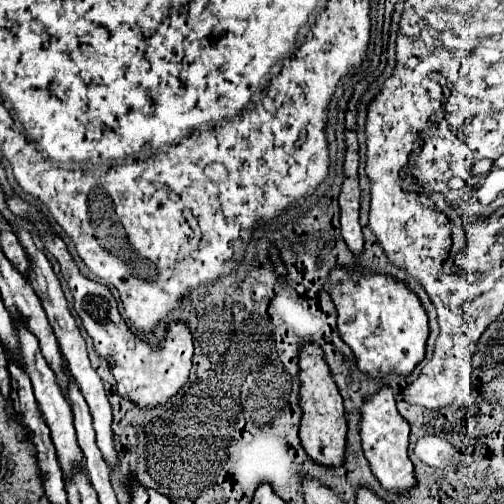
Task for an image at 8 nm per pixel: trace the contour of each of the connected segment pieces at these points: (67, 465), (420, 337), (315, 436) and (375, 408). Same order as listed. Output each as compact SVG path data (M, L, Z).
M14 320L14 326L16 326L16 334L18 334L18 342L20 342L20 354L22 354L22 364L26 366L26 372L32 380L32 386L34 386L34 396L38 400L38 406L40 406L40 412L44 416L44 422L48 424L50 428L50 434L52 434L52 442L56 446L56 452L58 452L58 462L60 462L60 468L62 472L70 472L70 468L76 468L78 464L82 464L82 452L78 448L78 440L74 436L74 424L72 424L72 416L70 416L70 404L68 400L62 396L62 390L56 382L56 376L54 376L54 370L46 364L42 352L40 352L40 346L38 346L38 338L26 328L24 320Z
M332 268L326 290L338 310L342 340L354 350L358 368L370 376L396 372L408 376L424 358L428 318L420 298L400 280L382 272L356 272Z
M302 344L300 358L298 358L298 378L300 378L300 408L302 408L302 420L300 420L300 440L304 450L312 456L312 460L326 464L330 468L336 468L342 464L344 446L346 446L346 420L344 420L344 406L342 396L336 388L336 382L330 374L330 368L324 360L324 350L314 344Z
M382 386L378 392L366 396L362 404L362 416L360 416L360 438L362 438L362 450L368 458L374 476L380 480L380 484L386 490L392 492L408 492L414 484L414 466L408 458L408 422L400 416L396 410L396 400L390 386Z

